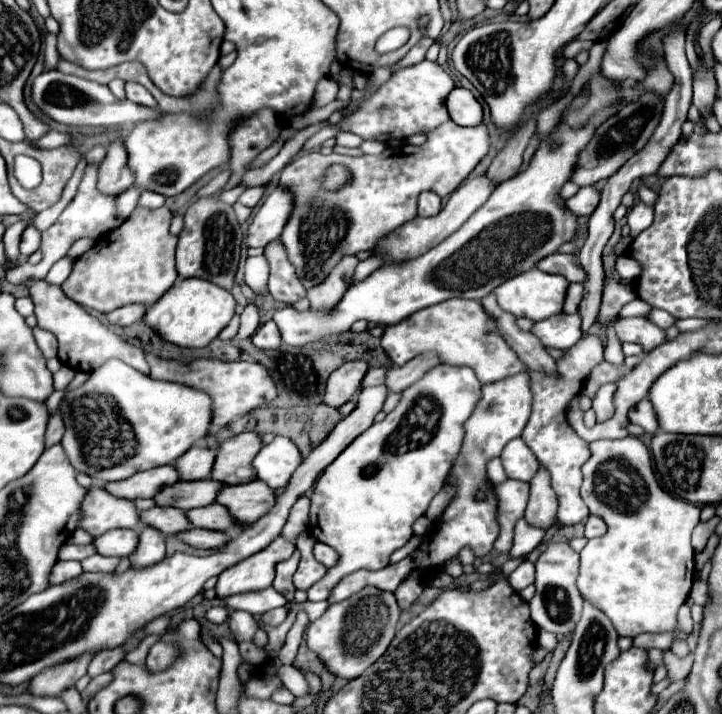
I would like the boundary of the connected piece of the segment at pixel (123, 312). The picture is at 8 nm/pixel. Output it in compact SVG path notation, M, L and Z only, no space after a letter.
M126 305L126 307L120 307L120 309L114 309L110 311L106 317L112 325L120 325L120 327L126 327L126 325L132 325L136 321L142 319L146 307L144 305Z

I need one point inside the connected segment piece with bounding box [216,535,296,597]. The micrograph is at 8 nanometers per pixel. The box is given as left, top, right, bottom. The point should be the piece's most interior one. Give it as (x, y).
(258, 571)

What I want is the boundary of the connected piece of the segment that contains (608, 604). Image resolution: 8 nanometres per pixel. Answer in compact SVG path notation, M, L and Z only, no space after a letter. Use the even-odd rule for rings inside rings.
M636 437L616 441L600 439L590 443L590 459L582 465L582 475L584 483L580 495L590 513L604 519L608 531L602 537L590 539L580 551L580 593L614 623L622 637L658 631L674 633L676 613L688 597L694 581L694 549L690 545L690 533L700 521L698 505L666 495L666 491L660 489L650 465L650 453Z

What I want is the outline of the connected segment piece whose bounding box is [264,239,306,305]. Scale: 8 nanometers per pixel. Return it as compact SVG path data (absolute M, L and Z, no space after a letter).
M278 239L272 241L270 245L266 245L264 257L270 263L268 289L276 301L282 301L286 305L294 305L302 297L306 297L306 289L302 287L302 283L294 271L294 265L288 261L286 251Z

